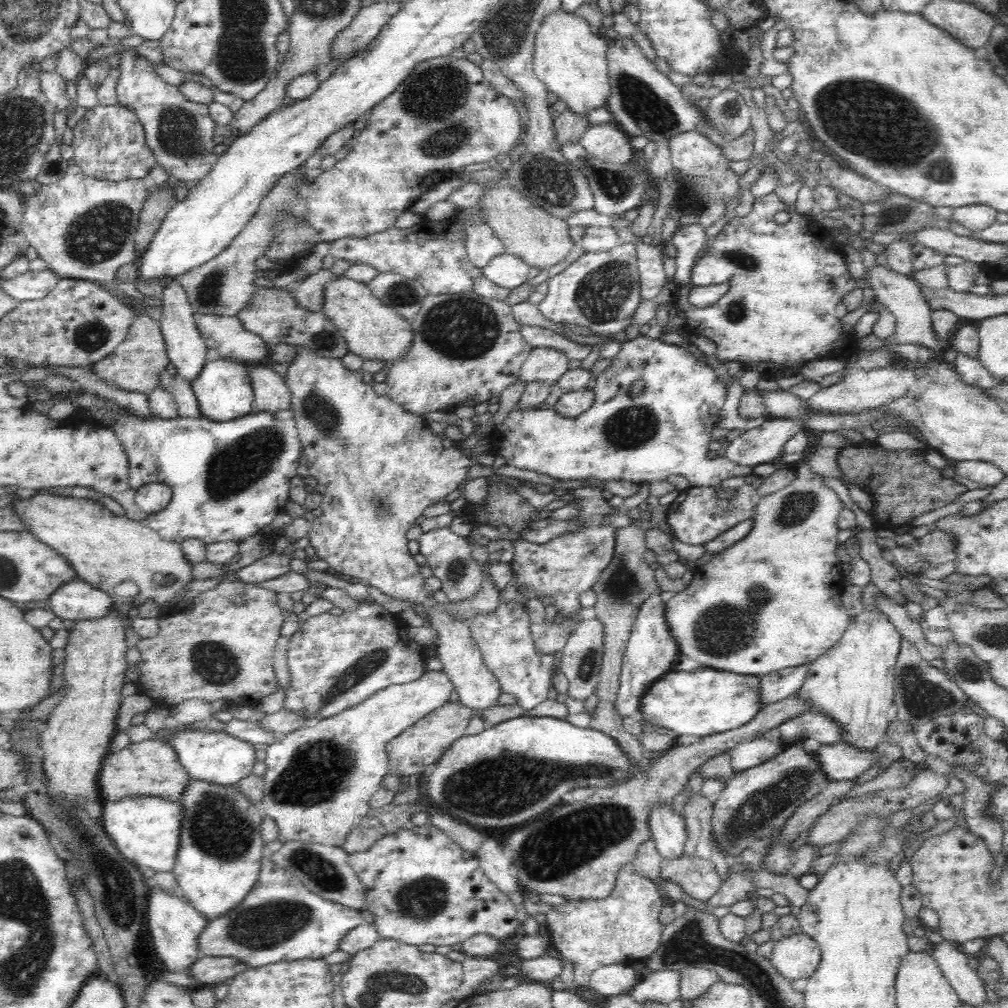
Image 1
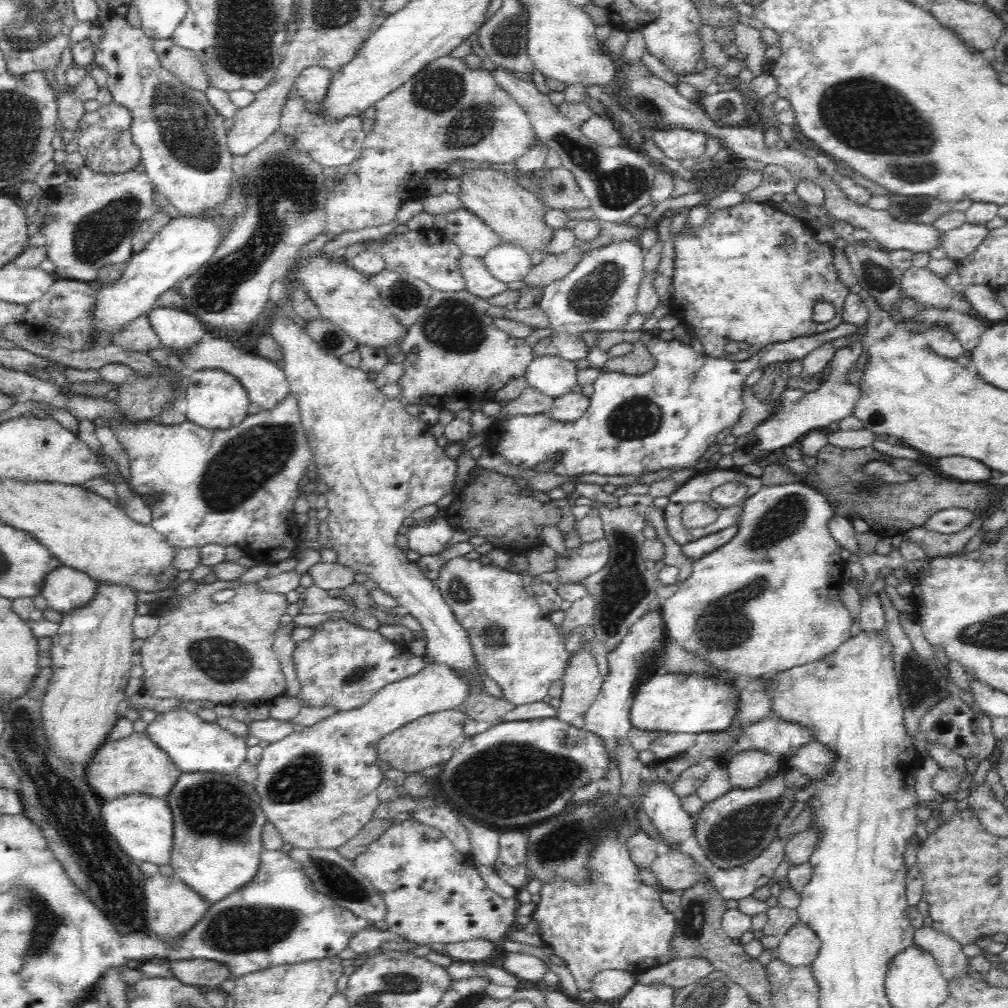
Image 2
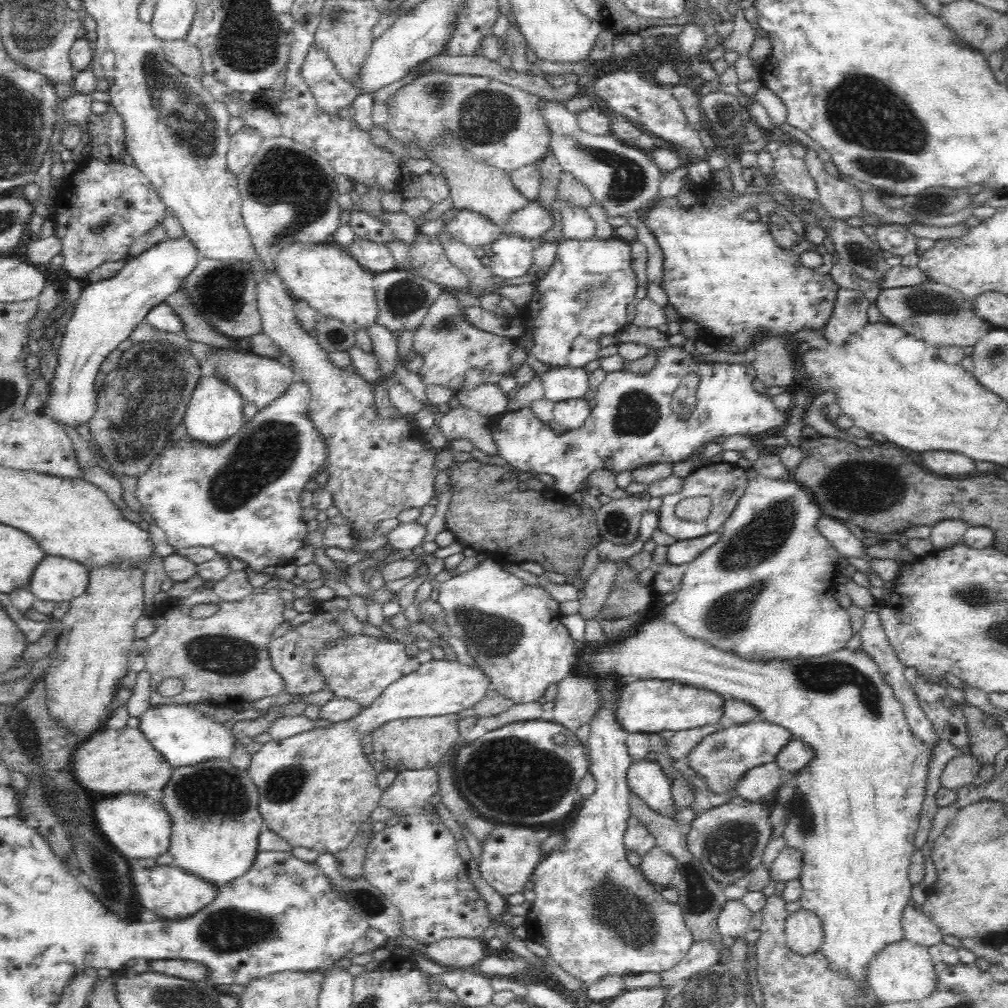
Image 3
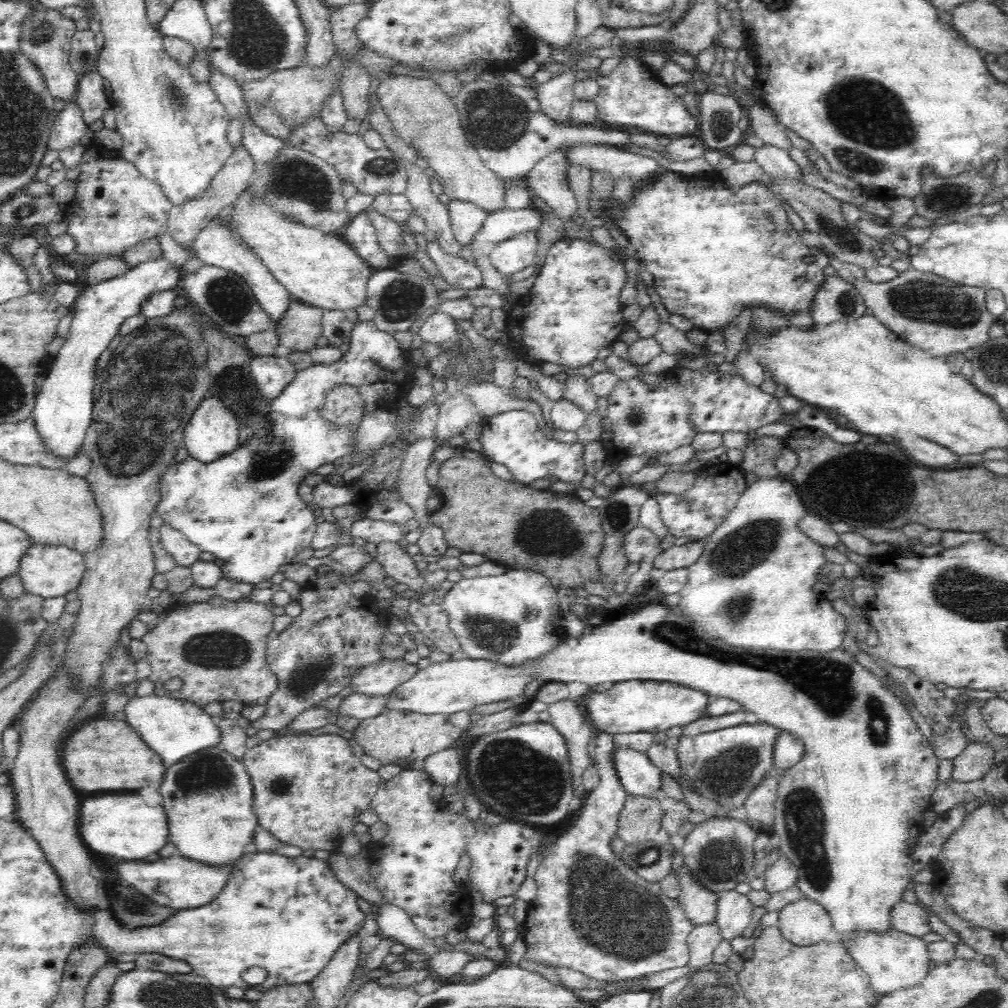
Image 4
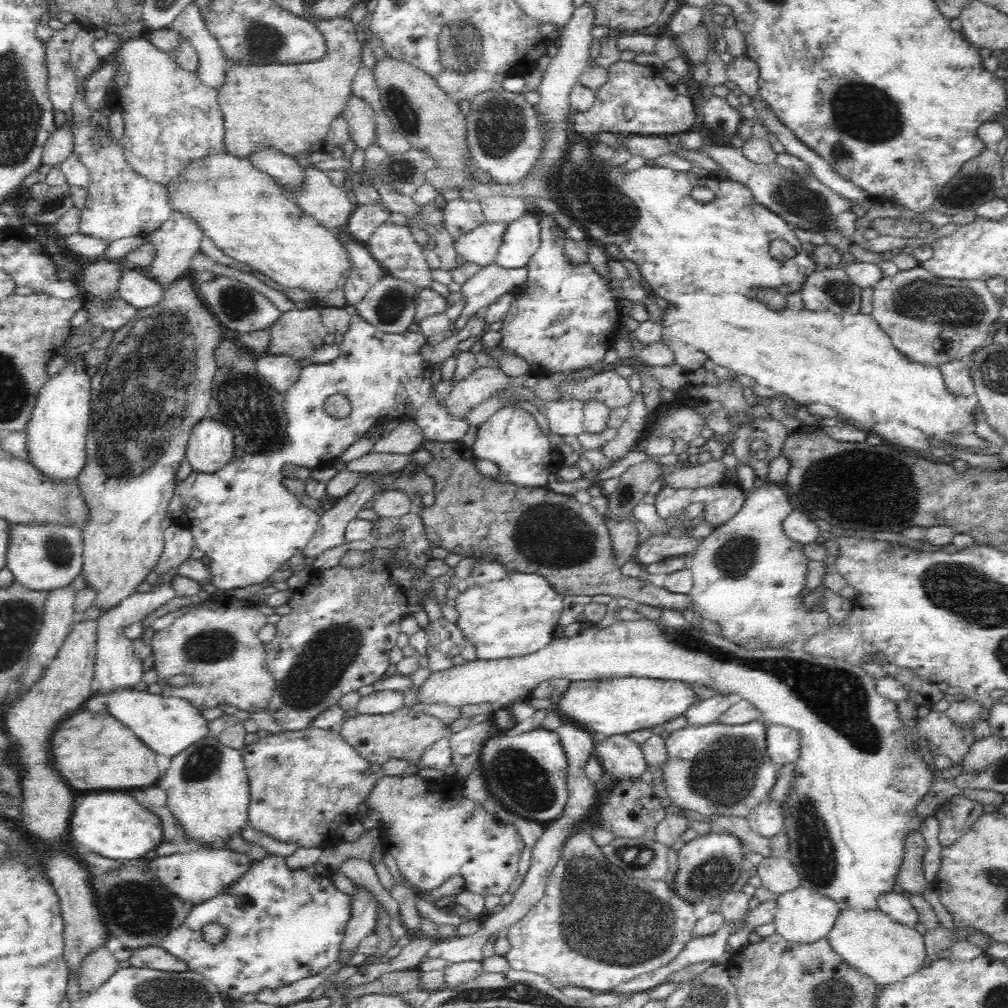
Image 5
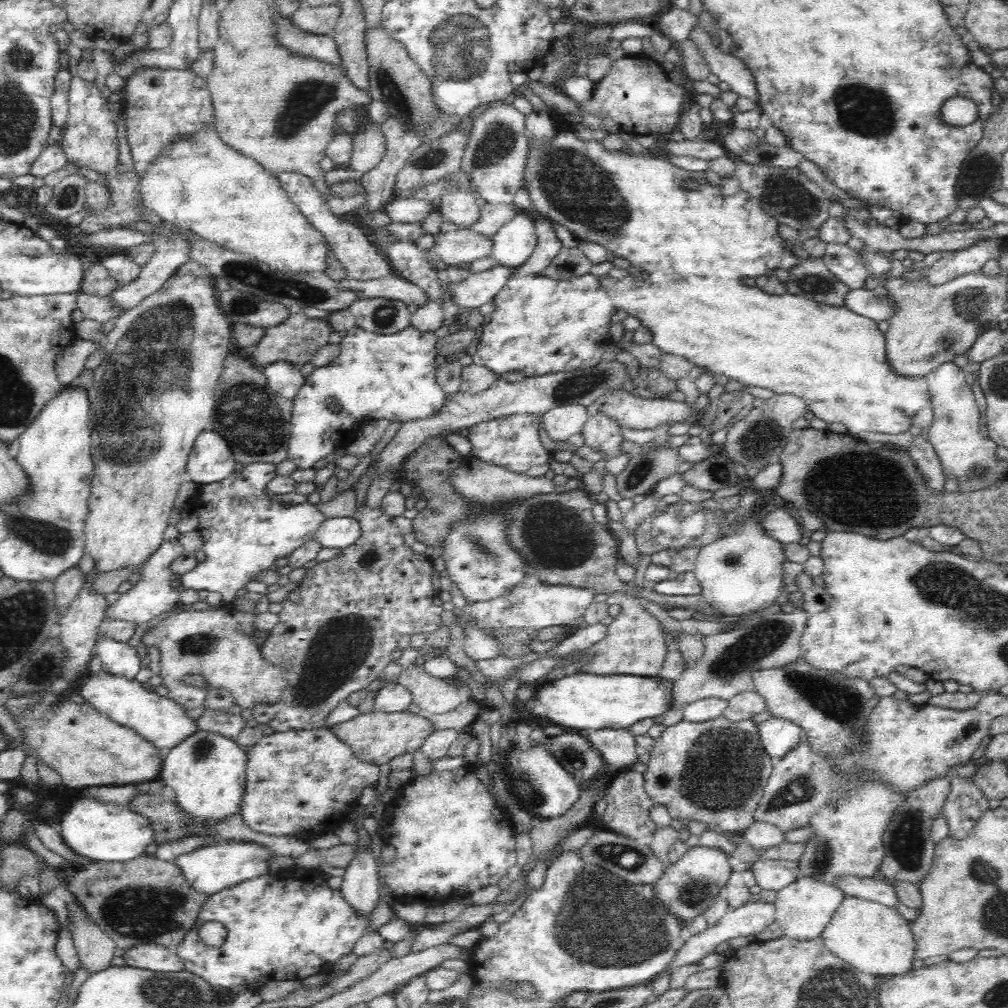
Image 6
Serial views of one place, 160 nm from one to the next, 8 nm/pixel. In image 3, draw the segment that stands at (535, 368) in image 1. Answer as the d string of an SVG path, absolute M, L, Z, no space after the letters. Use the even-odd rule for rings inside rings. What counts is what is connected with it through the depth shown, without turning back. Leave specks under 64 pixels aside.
M548 365L541 376L544 398L554 403L583 399L588 389L588 374L583 368Z

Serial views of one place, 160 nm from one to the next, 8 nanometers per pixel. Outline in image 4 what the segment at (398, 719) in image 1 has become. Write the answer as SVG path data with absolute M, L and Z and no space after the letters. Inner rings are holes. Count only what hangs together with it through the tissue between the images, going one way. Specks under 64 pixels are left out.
M659 602L642 603L635 613L629 615L621 613L602 625L592 627L589 631L579 638L566 636L563 641L552 652L546 654L541 659L520 665L510 667L508 665L492 662L490 660L472 660L466 656L461 659L448 659L441 662L431 662L424 668L419 668L418 672L410 680L406 680L400 686L394 688L386 696L386 704L384 704L384 712L386 711L408 711L423 714L439 714L451 715L457 712L472 712L477 706L488 704L490 702L500 702L500 700L520 699L520 694L526 686L526 682L532 676L541 676L548 682L564 683L569 690L569 698L581 702L588 691L608 691L609 688L616 683L629 680L652 680L658 682L672 683L684 685L685 687L705 692L712 699L730 699L741 704L748 712L756 714L759 723L766 723L780 731L788 732L794 739L804 743L806 752L803 760L799 764L792 766L790 770L781 772L779 778L779 786L777 790L777 798L774 806L774 820L772 820L773 830L778 834L780 843L778 851L780 855L790 859L796 869L798 869L797 887L801 890L802 897L808 901L818 903L822 908L826 909L826 913L830 917L832 923L832 939L838 942L847 941L852 937L859 937L866 933L885 933L893 928L892 911L897 903L902 902L902 896L906 892L907 886L913 878L912 851L919 837L927 828L924 825L922 812L928 810L931 805L931 797L939 786L938 776L938 758L935 756L931 744L922 735L922 732L910 716L908 708L891 694L890 688L884 686L884 683L874 673L866 669L854 660L853 655L840 649L818 653L812 651L802 651L799 653L780 652L772 649L760 650L760 652L746 652L742 648L732 648L730 644L724 644L722 640L718 640L715 636L708 634L702 630L700 625L692 623L684 619L678 614L674 614L668 609L668 606ZM279 733L244 756L244 767L254 790L253 810L260 826L280 842L302 850L332 852L360 822L360 814L371 808L372 800L383 782L376 771L371 771L352 755L352 743L336 734L310 736L307 733Z

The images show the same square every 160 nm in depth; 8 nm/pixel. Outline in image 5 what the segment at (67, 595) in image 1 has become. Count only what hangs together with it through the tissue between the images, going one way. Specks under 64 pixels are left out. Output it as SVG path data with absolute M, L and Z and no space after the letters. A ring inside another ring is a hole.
M12 524L11 539L7 554L7 568L14 575L15 582L28 590L52 592L72 584L83 569L83 537L74 526L16 526Z

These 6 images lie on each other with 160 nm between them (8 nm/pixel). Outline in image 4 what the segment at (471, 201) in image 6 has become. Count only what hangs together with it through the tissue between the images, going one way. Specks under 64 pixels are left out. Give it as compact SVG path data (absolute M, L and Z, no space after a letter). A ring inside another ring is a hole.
M450 201L447 205L456 241L462 246L471 244L489 214L472 203Z

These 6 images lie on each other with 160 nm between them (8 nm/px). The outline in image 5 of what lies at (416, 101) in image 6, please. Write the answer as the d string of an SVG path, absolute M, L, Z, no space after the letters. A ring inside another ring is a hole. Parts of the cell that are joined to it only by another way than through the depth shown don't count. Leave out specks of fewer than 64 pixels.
M386 57L376 63L373 73L379 88L383 109L394 125L397 134L408 140L413 149L421 150L426 155L434 157L436 166L442 167L442 169L462 171L464 179L466 179L466 188L460 189L475 188L475 184L478 183L475 178L477 165L473 161L471 150L467 145L465 115L460 111L458 103L451 100L450 96L440 88L440 85L430 75L404 61Z

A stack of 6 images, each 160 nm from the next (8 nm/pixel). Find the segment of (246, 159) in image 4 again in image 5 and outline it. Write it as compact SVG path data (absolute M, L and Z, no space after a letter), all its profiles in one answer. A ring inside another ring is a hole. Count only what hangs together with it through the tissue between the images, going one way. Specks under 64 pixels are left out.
M174 210L171 217L157 231L149 235L150 243L156 246L156 258L145 271L147 276L166 289L175 281L187 276L191 271L190 260L199 251L204 235L204 231L191 214Z

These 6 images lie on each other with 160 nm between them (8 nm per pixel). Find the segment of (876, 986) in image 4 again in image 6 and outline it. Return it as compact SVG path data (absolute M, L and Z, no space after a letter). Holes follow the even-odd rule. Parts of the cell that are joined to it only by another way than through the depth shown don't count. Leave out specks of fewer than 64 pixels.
M845 896L821 937L826 948L860 972L879 979L898 976L912 970L916 954L916 940L911 923L888 905Z

